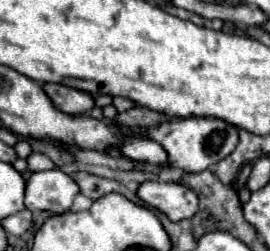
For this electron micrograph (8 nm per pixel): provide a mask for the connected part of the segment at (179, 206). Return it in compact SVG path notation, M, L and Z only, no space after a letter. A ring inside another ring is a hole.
M144 181L136 195L144 201L144 205L162 211L170 221L190 219L198 211L198 195L178 183Z

